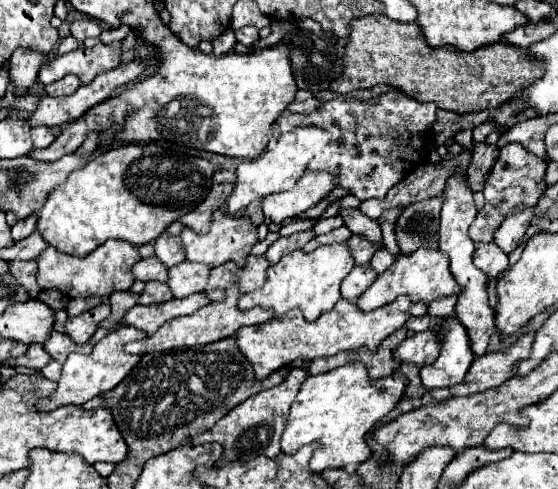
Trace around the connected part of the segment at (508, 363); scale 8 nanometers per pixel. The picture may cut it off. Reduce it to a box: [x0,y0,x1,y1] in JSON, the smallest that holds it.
[452,332,534,396]

